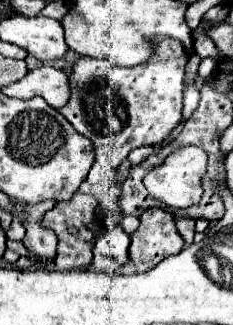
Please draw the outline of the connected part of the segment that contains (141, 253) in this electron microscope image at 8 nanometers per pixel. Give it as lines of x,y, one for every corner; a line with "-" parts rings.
148,208
140,216
140,226
132,234
132,262
136,266
136,272
148,272
156,264
160,264
170,254
178,254
184,248
184,240
176,230
176,224
172,220
172,214
162,208

